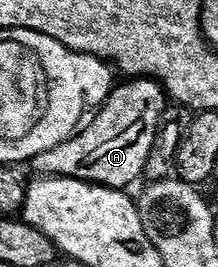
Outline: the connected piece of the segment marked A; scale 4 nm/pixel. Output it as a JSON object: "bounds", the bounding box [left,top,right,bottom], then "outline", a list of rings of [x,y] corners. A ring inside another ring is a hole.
{"bounds":[31,78,166,189],"outline":[[[130,78],[122,83],[122,87],[121,84],[114,86],[109,98],[92,116],[94,119],[90,118],[72,139],[32,159],[31,167],[37,170],[38,176],[78,179],[84,183],[98,183],[100,187],[129,189],[144,173],[157,143],[161,118],[165,115],[166,91],[156,78]]]}

